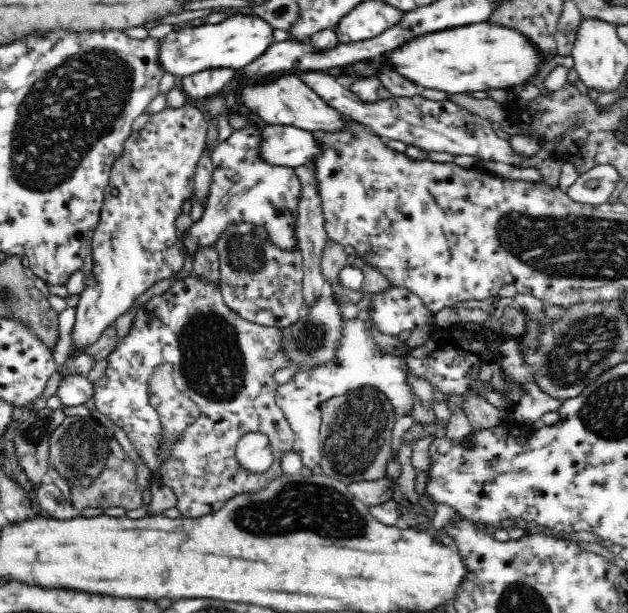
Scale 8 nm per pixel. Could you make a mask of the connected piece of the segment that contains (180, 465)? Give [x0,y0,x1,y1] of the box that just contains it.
[93,273,295,518]

